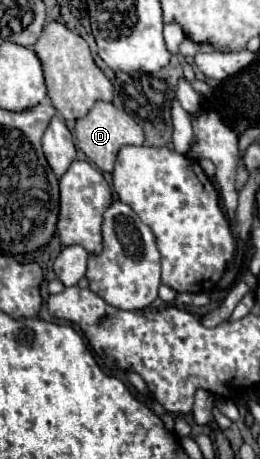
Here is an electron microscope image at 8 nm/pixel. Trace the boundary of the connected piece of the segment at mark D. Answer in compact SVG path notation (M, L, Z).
M97 102L87 116L79 118L75 124L75 136L79 142L79 148L85 152L85 156L103 172L111 172L117 152L125 144L143 144L143 130L141 126L125 112L113 106L111 102Z

